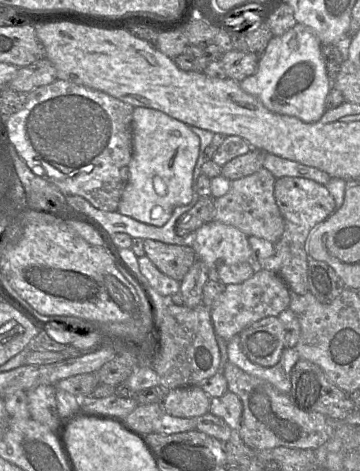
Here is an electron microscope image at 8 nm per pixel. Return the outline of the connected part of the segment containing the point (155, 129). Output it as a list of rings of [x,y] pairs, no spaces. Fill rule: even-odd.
[[[137,106],[132,114],[132,158],[117,211],[139,222],[161,227],[172,212],[192,200],[193,170],[200,139],[190,125],[154,108]]]

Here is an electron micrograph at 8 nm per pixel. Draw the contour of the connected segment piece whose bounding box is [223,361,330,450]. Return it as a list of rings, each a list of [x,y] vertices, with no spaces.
[[[231,362],[223,367],[228,391],[236,394],[243,406],[240,427],[236,436],[253,450],[276,447],[315,450],[330,439],[330,421],[323,414],[297,407],[289,394],[276,390],[270,383],[253,377]]]

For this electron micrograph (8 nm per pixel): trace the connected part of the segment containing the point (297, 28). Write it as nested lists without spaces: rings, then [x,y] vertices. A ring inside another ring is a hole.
[[[297,23],[293,28],[280,36],[273,36],[265,51],[260,55],[258,67],[254,74],[240,82],[246,93],[257,97],[270,111],[296,117],[306,123],[319,121],[326,112],[325,100],[332,88],[325,61],[322,55],[322,44],[313,30]]]

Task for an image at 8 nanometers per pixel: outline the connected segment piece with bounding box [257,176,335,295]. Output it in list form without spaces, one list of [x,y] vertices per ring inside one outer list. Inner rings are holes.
[[[291,176],[276,178],[274,195],[284,219],[284,231],[274,244],[274,255],[260,262],[257,268],[272,271],[280,276],[291,294],[303,295],[309,291],[307,238],[319,223],[335,211],[335,200],[325,185],[311,179]]]

